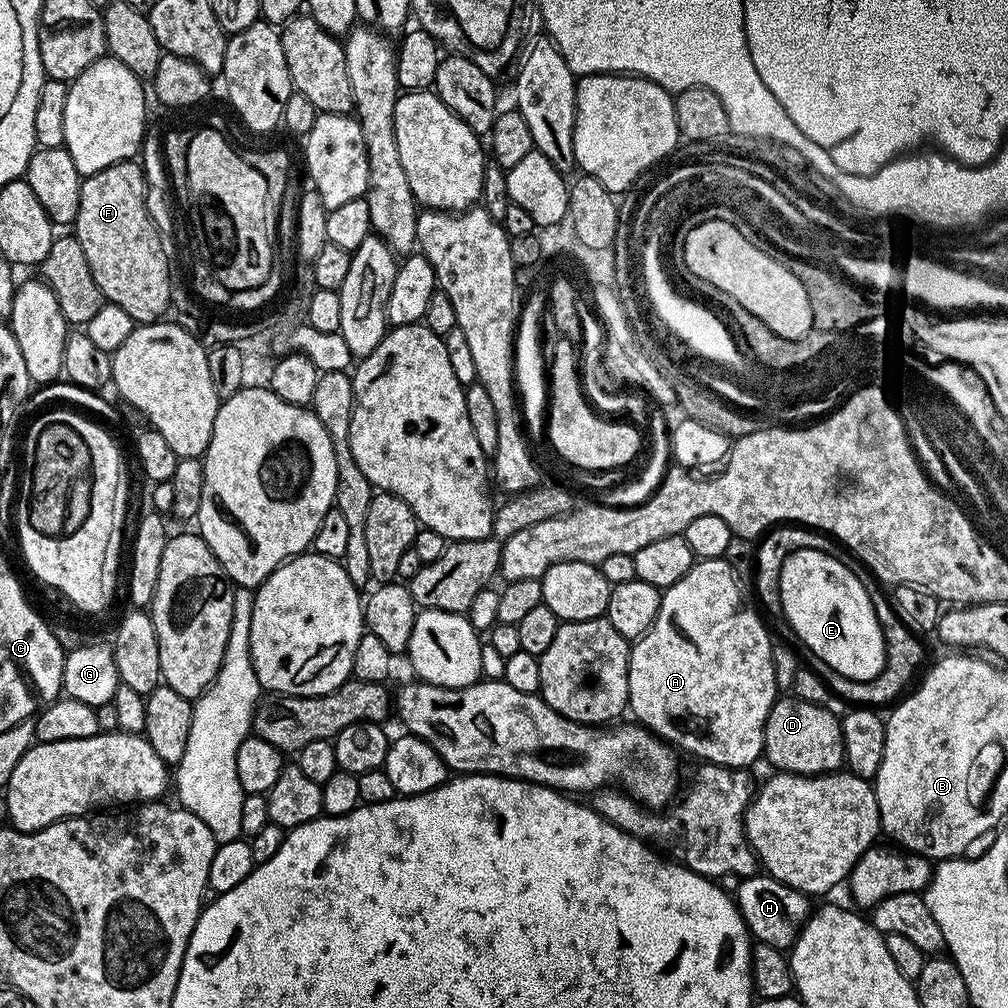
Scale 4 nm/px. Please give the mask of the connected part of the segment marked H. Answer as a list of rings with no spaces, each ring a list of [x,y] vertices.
[[[767,874],[745,876],[737,884],[740,885],[734,891],[736,909],[742,914],[753,941],[781,950],[791,949],[797,934],[809,918],[809,897]]]

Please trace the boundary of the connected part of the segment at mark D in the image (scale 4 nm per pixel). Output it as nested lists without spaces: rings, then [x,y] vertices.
[[[795,698],[777,699],[768,711],[764,723],[763,755],[773,764],[773,769],[782,772],[793,772],[799,776],[822,776],[825,772],[835,772],[844,764],[844,743],[842,742],[841,717],[835,716],[832,708],[824,708],[820,704],[811,704]]]

